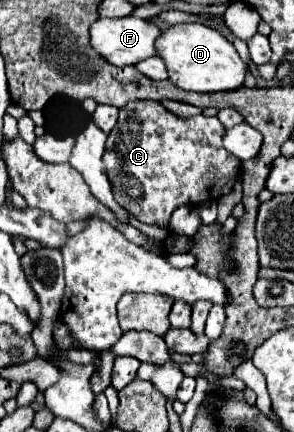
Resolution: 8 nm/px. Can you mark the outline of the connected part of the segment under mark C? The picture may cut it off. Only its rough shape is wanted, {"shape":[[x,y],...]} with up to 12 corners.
{"shape":[[119,110],[103,154],[139,222],[233,190],[219,118]]}

